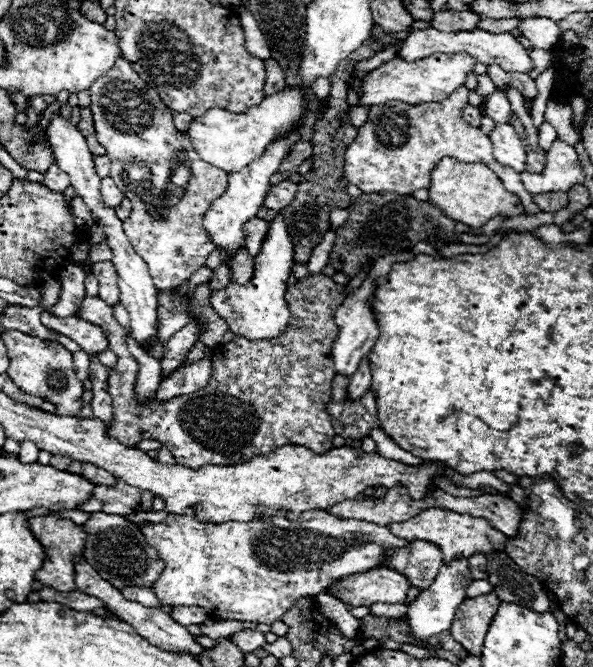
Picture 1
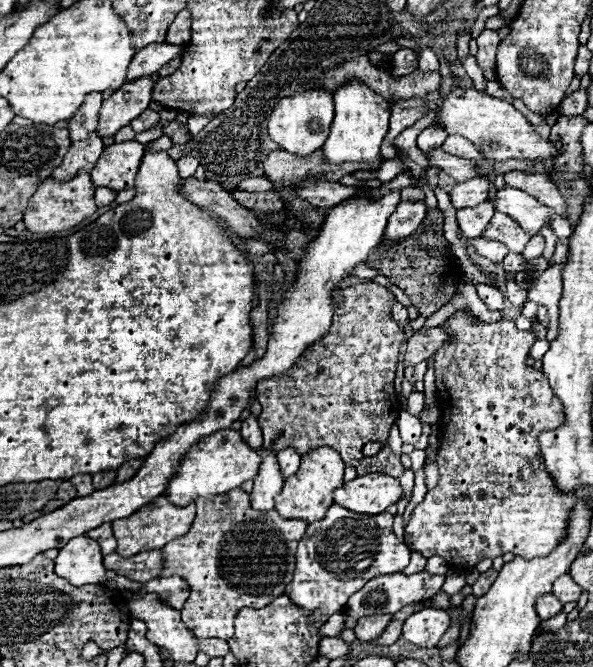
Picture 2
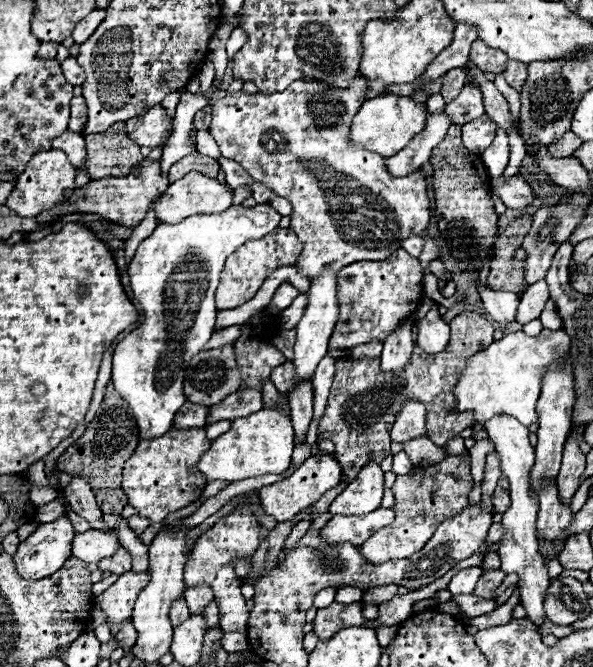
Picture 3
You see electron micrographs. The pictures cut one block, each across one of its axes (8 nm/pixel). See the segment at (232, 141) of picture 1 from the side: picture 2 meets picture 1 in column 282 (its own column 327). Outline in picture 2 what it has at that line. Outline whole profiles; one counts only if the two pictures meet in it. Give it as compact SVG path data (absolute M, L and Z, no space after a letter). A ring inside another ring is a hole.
M304 90L296 92L288 98L282 98L278 106L274 106L270 118L268 118L268 136L286 152L296 156L308 156L314 150L322 148L328 130L334 118L334 100L332 92L328 90Z

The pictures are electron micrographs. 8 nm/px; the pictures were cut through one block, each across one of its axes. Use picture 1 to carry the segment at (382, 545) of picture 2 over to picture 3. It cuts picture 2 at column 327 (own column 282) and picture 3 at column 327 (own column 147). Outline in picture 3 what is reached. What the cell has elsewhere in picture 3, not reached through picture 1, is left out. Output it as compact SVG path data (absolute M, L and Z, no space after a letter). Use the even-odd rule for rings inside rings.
M378 508L364 516L334 516L324 528L322 538L328 542L350 542L362 546L370 534L394 522L394 512L390 508Z

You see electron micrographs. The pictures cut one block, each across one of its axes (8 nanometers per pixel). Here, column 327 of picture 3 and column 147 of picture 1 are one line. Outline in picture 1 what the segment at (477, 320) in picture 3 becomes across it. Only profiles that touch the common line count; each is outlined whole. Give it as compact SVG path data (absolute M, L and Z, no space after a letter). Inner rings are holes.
M314 274L314 276L298 280L286 290L286 302L290 306L292 318L284 334L280 334L274 340L264 340L264 342L248 342L242 336L234 336L232 342L222 344L214 350L212 374L210 374L208 386L202 388L204 390L202 394L198 390L194 394L172 398L164 404L158 404L158 400L152 398L150 404L146 404L144 408L136 406L136 400L134 400L134 382L138 376L138 362L128 352L127 333L124 326L114 318L112 308L104 300L84 298L78 310L78 318L96 322L96 326L100 326L107 333L108 348L118 356L118 362L114 368L110 368L110 378L108 378L108 392L112 396L112 410L114 410L112 428L108 428L108 434L116 438L118 442L124 442L124 446L134 446L140 440L164 442L168 450L172 452L176 464L188 466L192 470L198 470L206 464L236 466L236 464L252 460L254 456L270 454L276 448L286 446L286 444L300 444L300 446L310 448L316 454L328 452L330 448L334 448L332 438L336 436L330 416L326 414L326 404L328 404L330 390L332 390L332 378L336 376L330 348L338 336L334 314L340 302L344 302L344 298L346 298L346 288L336 284L330 276Z

